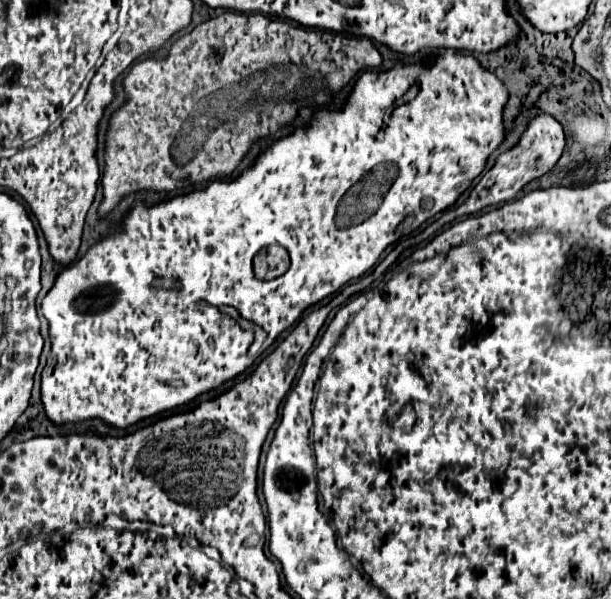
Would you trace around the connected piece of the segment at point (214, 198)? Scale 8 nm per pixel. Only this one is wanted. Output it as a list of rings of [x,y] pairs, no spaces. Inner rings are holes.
[[[441,51],[435,65],[431,65],[431,67],[397,65],[389,71],[363,73],[357,79],[355,89],[353,89],[353,93],[347,101],[347,107],[343,111],[339,111],[339,113],[325,111],[325,109],[317,111],[307,129],[295,129],[295,133],[275,141],[271,145],[271,149],[263,151],[259,161],[251,169],[243,171],[241,177],[235,181],[215,181],[205,191],[181,195],[181,197],[169,199],[169,201],[165,201],[161,205],[153,205],[153,207],[145,207],[141,201],[135,199],[127,219],[123,221],[123,223],[127,223],[125,231],[103,239],[101,243],[91,247],[83,259],[75,261],[67,269],[63,269],[61,275],[55,279],[55,285],[51,287],[51,291],[41,301],[41,311],[43,311],[45,319],[49,321],[49,335],[51,335],[51,345],[53,345],[47,365],[41,373],[41,401],[45,405],[47,417],[53,423],[71,423],[71,421],[101,417],[105,423],[123,429],[123,427],[135,425],[137,421],[141,421],[145,417],[151,417],[151,415],[169,411],[177,405],[189,403],[197,395],[211,391],[211,389],[219,387],[221,383],[243,373],[249,365],[253,365],[253,361],[261,355],[263,349],[259,349],[255,355],[249,353],[249,347],[253,343],[253,329],[243,329],[239,323],[239,317],[245,317],[247,321],[261,325],[267,331],[267,347],[269,347],[281,331],[291,327],[301,317],[303,309],[307,309],[307,307],[315,305],[317,301],[321,301],[323,297],[335,293],[347,281],[365,275],[379,261],[381,253],[391,243],[395,243],[403,235],[409,235],[423,221],[427,221],[427,219],[435,217],[437,213],[445,211],[447,207],[451,207],[457,201],[457,197],[483,171],[483,165],[485,165],[489,153],[503,141],[501,113],[503,113],[505,103],[507,103],[505,85],[493,73],[485,71],[473,55],[461,55],[457,51]],[[411,83],[417,83],[417,87],[419,87],[417,97],[413,101],[397,106],[384,130],[385,135],[379,135],[379,131],[383,129],[385,113],[389,111],[389,107],[395,105],[395,101],[403,93],[407,93]],[[273,243],[287,249],[287,253],[291,257],[291,267],[287,269],[287,273],[283,273],[281,277],[277,277],[273,281],[259,281],[253,275],[251,261],[261,247],[267,247]]]

